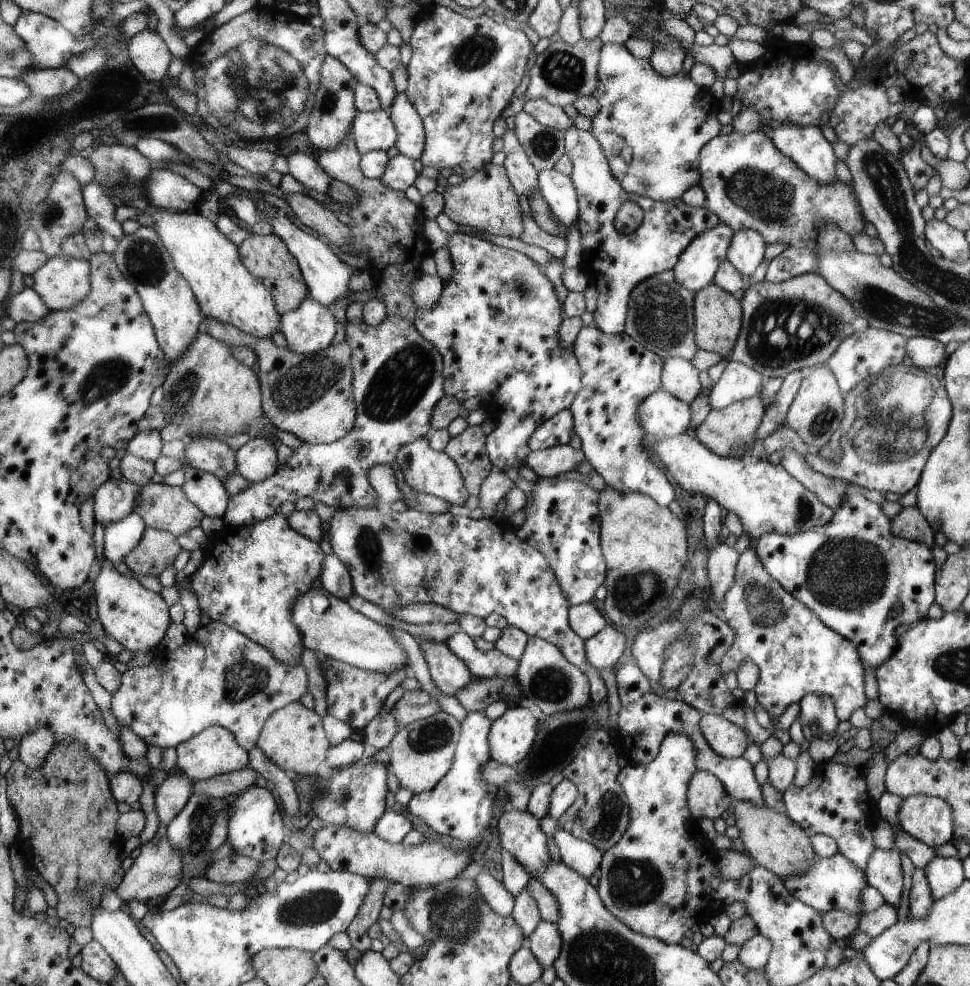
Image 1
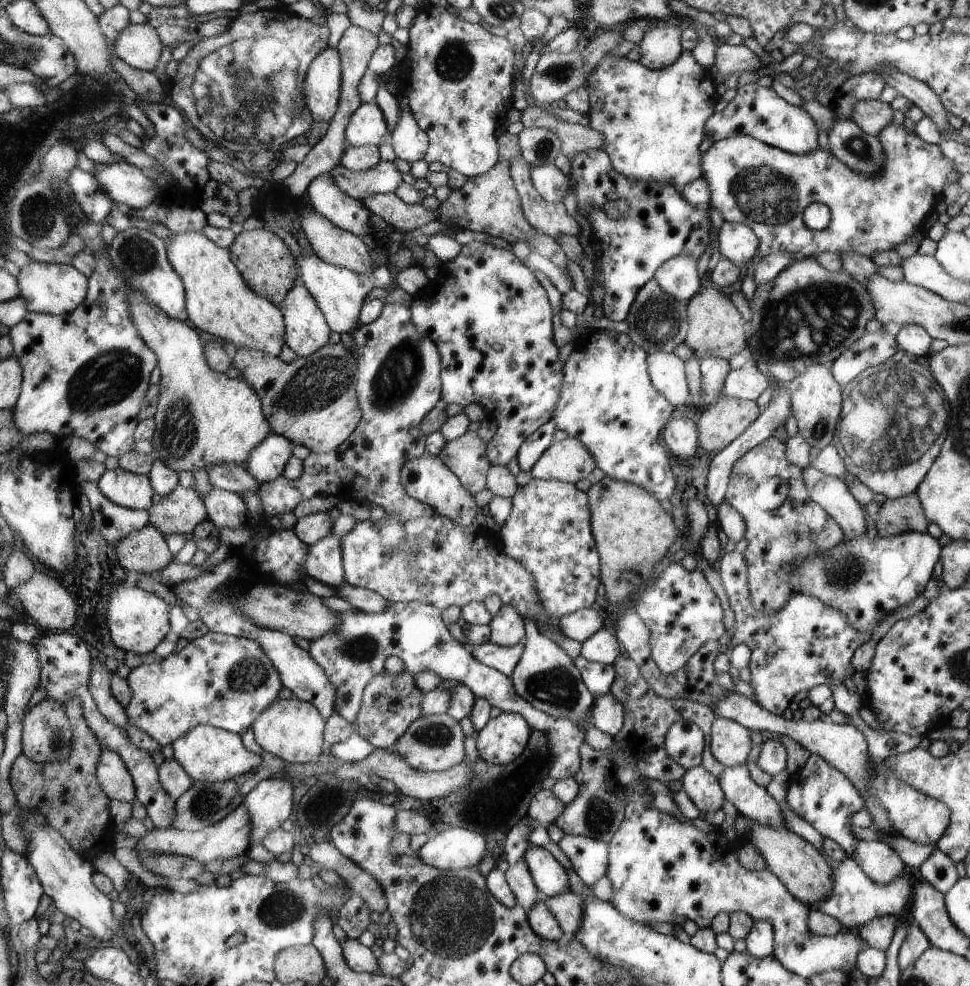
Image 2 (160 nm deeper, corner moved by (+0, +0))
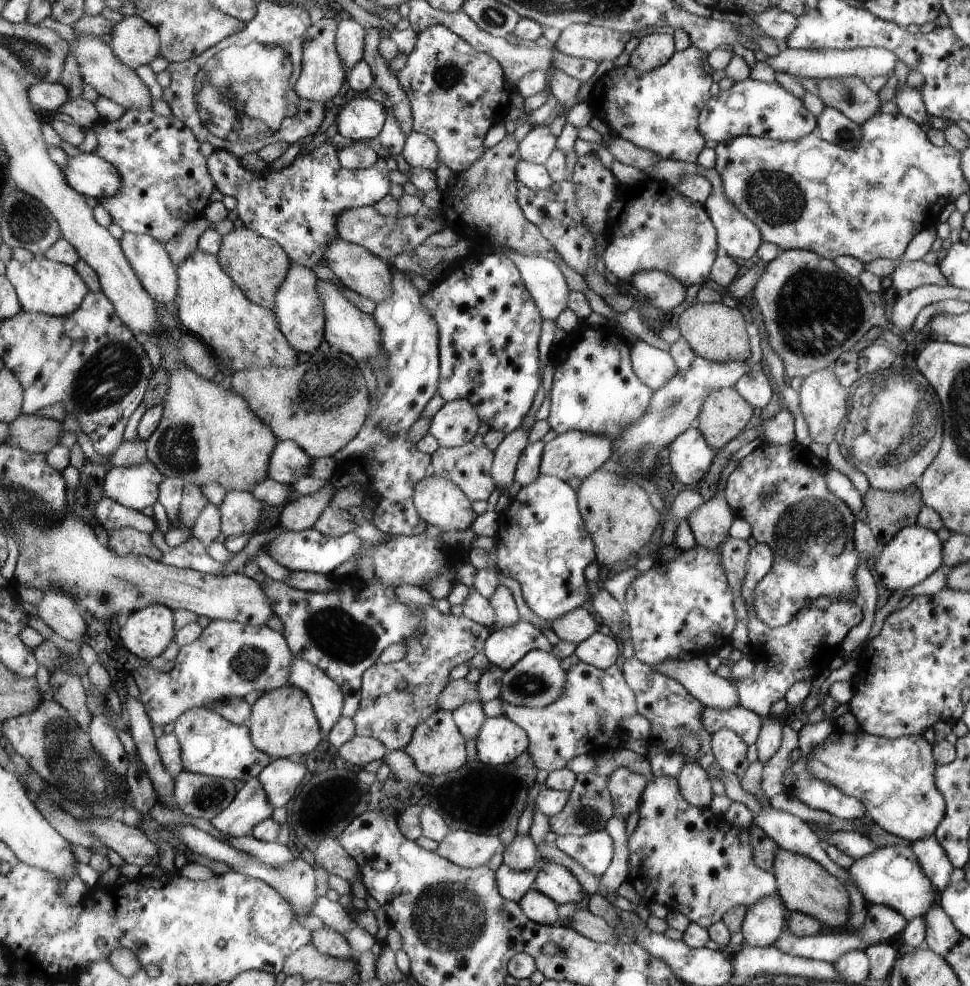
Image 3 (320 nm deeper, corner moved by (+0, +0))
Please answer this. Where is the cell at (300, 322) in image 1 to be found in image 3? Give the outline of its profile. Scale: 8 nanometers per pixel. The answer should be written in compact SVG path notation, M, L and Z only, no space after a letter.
M291 264L287 280L276 294L274 312L279 320L280 331L296 352L315 353L326 339L326 319L324 318L323 298L320 298L318 278L312 269L302 264Z

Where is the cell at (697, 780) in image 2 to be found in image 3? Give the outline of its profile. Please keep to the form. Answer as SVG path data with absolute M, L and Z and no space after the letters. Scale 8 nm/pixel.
M686 762L676 777L680 794L691 806L709 808L714 798L710 776L697 762Z

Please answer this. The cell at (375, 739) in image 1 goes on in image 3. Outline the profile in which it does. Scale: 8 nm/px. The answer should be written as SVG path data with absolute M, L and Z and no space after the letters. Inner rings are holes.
M419 606L416 610L412 610L412 616L416 616L420 620L420 634L406 640L404 645L406 655L403 656L402 660L390 664L377 662L364 672L361 684L361 700L353 717L356 735L376 738L380 744L386 746L387 751L403 750L404 746L411 742L420 722L427 721L432 714L439 711L439 695L447 689L451 670L476 657L486 645L486 638L491 637L490 628L481 626L464 615L442 614L433 606ZM397 682L405 683L405 688L399 690L396 686Z

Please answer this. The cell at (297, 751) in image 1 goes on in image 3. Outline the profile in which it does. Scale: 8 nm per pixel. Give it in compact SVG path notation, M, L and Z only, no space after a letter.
M290 684L260 696L252 704L249 722L249 733L255 747L276 760L295 756L304 759L313 752L314 748L322 742L322 736L320 736L319 719L316 718L315 710L310 706L310 702L304 691Z

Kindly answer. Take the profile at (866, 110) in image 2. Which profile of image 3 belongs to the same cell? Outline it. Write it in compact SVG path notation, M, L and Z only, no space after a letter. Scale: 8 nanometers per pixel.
M858 76L842 78L818 78L818 96L825 107L840 110L854 124L862 126L874 114L880 114L882 100L874 93L866 81Z

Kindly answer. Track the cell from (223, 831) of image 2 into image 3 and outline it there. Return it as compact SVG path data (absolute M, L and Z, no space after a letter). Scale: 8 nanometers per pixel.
M256 777L244 784L244 788L237 792L232 803L211 823L224 836L242 838L252 835L252 828L262 820L270 818L272 814L272 804L268 804L268 798Z

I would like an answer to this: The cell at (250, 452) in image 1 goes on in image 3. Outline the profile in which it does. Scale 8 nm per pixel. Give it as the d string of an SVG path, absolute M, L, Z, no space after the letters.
M292 440L276 442L268 462L268 477L282 485L293 486L296 480L312 472L312 458Z

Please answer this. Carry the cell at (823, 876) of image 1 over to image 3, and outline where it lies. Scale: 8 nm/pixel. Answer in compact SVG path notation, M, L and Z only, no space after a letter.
M910 844L876 850L874 854L855 860L849 872L858 890L864 895L867 906L888 906L902 914L906 922L924 916L938 902L939 892L924 870L921 870Z

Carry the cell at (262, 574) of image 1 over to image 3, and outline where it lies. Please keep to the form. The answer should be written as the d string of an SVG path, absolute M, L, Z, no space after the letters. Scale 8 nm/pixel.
M292 653L292 666L290 666L287 684L308 695L315 716L319 719L320 730L328 734L342 716L340 710L343 710L344 695L339 684L296 653Z

